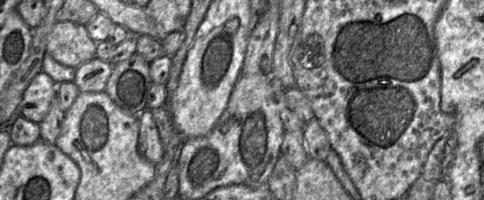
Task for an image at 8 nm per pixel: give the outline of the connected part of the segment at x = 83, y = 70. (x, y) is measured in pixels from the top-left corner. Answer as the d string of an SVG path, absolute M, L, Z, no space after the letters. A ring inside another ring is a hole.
M94 58L76 68L74 83L80 92L105 92L113 65Z

